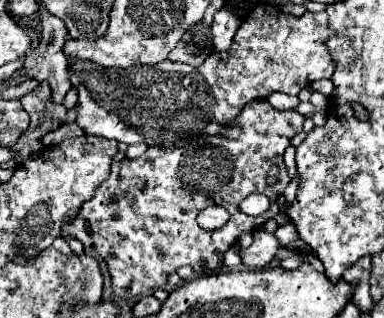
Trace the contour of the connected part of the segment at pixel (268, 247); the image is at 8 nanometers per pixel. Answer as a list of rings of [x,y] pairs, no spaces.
[[[257,228],[253,232],[255,240],[249,248],[241,250],[241,258],[243,258],[243,264],[251,266],[251,268],[265,268],[271,264],[271,260],[277,256],[279,248],[281,248],[281,242],[277,240],[275,234],[271,232],[265,232],[263,228]]]

